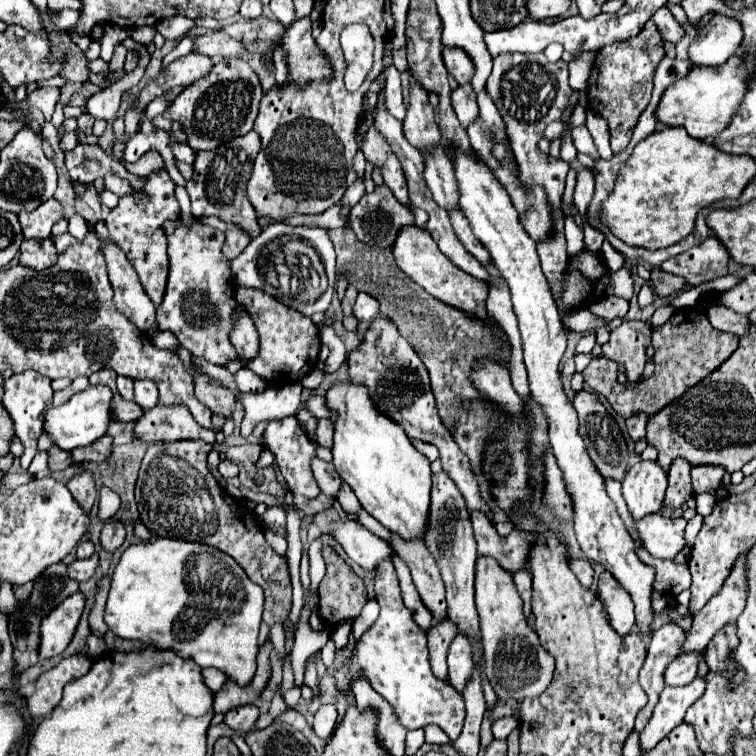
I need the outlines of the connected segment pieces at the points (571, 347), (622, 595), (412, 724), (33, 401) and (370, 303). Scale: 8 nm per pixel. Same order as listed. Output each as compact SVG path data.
M570 332L567 335L567 348L562 358L562 363L575 355L575 349L579 340L583 337L583 333Z
M602 572L598 580L598 596L604 602L612 628L620 636L626 636L634 626L634 604L628 592L620 588L620 582L610 572Z
M391 560L382 561L376 566L374 592L376 602L380 604L380 616L356 642L350 660L332 674L336 688L346 694L348 678L362 672L368 678L370 686L390 702L398 722L406 730L418 730L428 724L436 724L454 742L460 736L464 724L462 694L432 674L428 662L426 632L416 626L412 612L402 602L398 576Z
M22 372L22 374L12 374L6 382L4 382L4 396L2 396L2 406L6 408L6 412L12 418L14 424L14 432L20 438L20 442L24 444L24 454L20 456L22 468L28 470L34 454L36 454L36 442L42 434L42 424L44 424L44 412L48 410L48 406L52 404L52 388L50 388L50 380L46 376L40 376L38 372Z
M360 292L354 304L354 318L358 324L366 324L378 316L378 300L366 292Z

